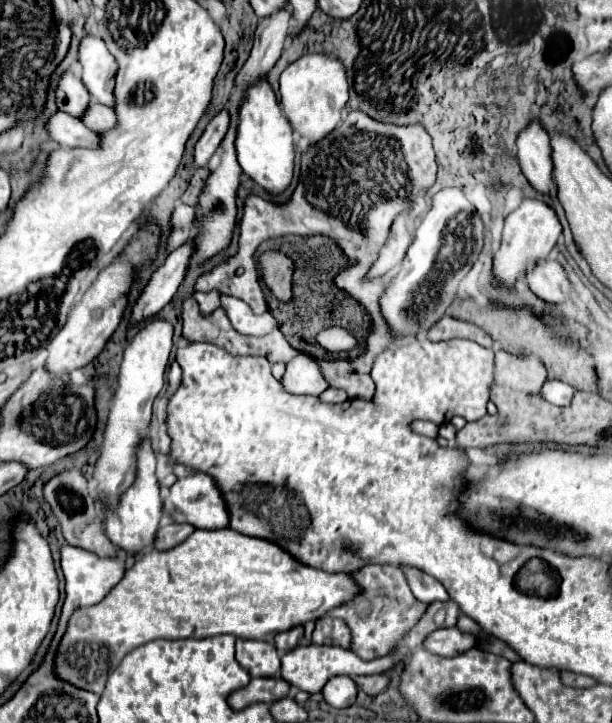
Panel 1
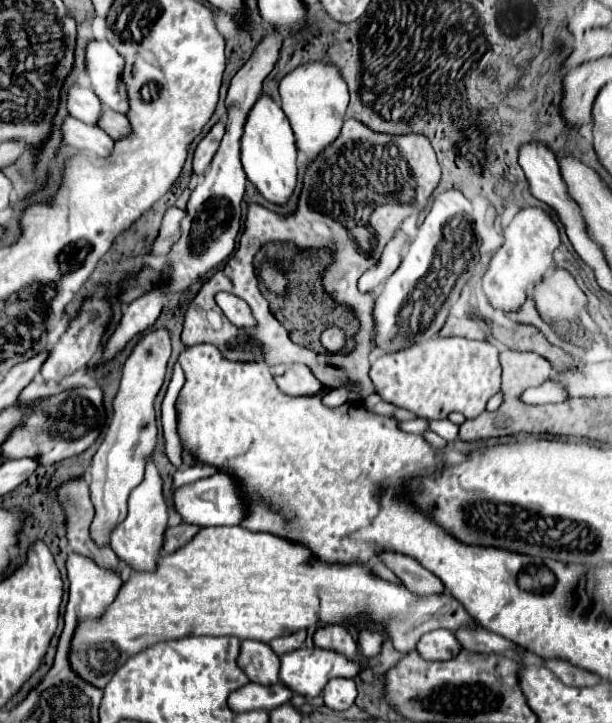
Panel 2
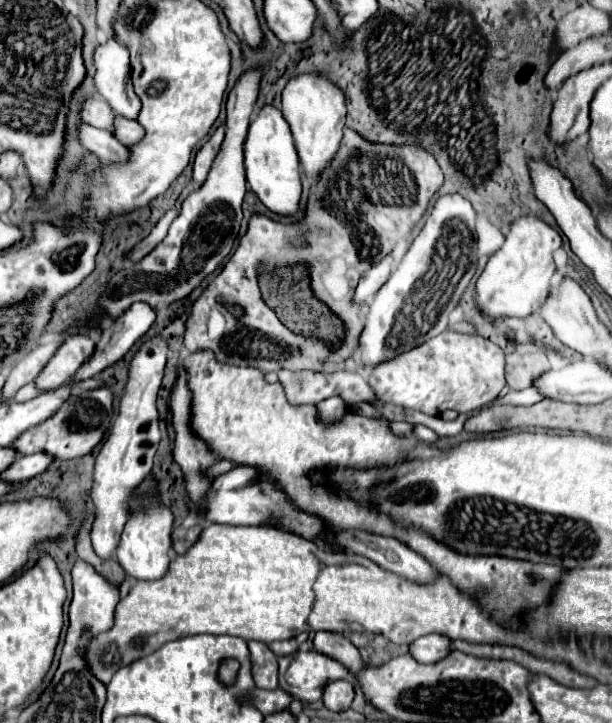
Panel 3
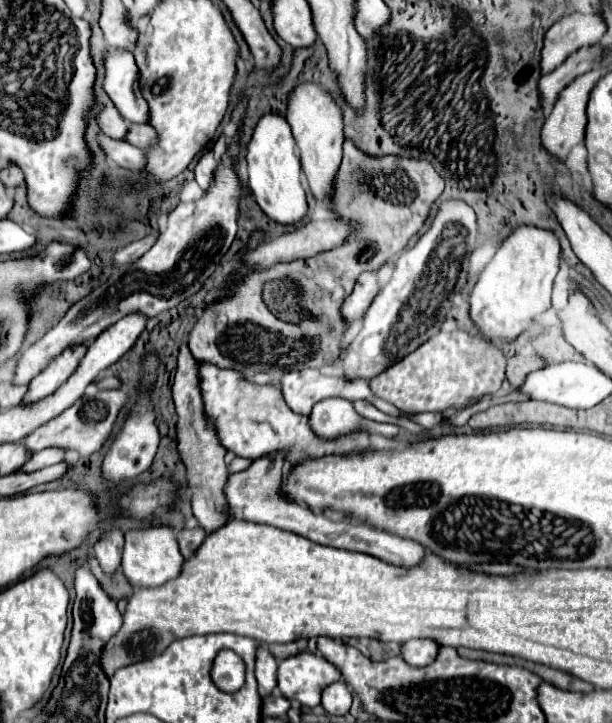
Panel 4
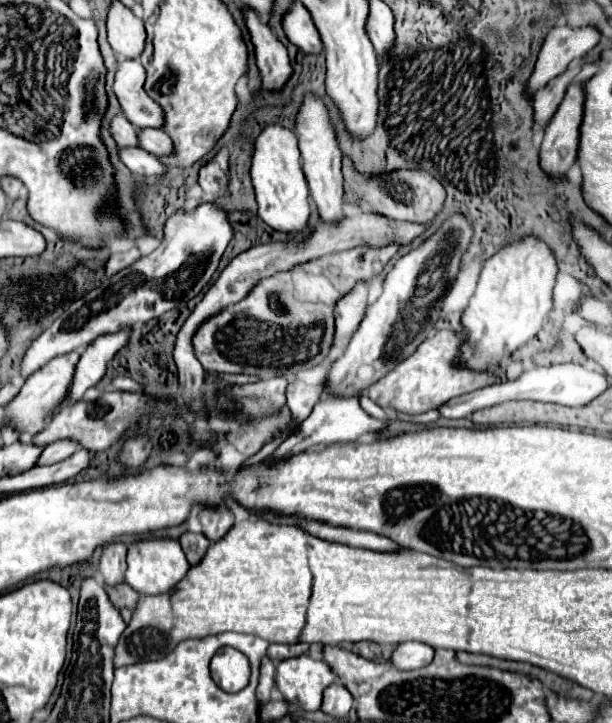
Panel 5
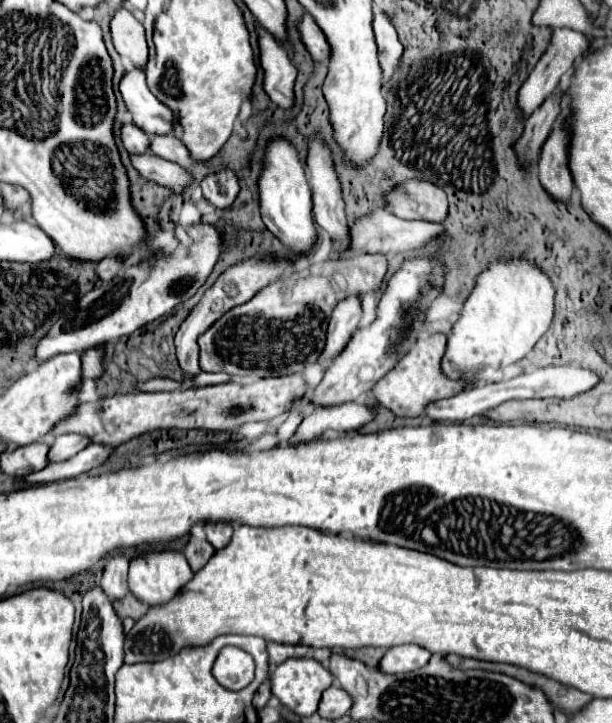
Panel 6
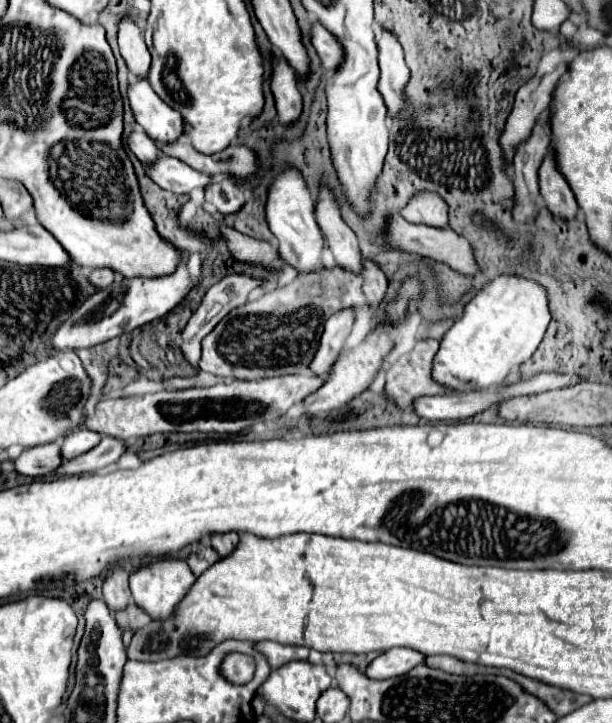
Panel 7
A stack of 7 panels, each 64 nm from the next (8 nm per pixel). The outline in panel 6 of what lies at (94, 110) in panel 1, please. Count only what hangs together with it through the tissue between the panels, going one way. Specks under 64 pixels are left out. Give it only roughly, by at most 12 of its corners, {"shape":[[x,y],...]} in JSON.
{"shape":[[174,134],[152,136],[152,154],[184,168],[200,164]]}

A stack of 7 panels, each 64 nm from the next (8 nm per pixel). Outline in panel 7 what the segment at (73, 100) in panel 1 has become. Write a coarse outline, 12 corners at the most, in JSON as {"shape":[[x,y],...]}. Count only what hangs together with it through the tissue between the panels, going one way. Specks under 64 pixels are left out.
{"shape":[[142,128],[128,138],[128,148],[142,164],[158,160],[160,148]]}

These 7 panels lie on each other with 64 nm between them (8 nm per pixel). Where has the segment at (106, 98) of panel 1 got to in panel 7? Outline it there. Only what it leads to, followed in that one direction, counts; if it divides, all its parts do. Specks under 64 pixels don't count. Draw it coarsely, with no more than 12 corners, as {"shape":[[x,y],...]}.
{"shape":[[148,80],[128,88],[136,122],[160,144],[184,136],[180,112]]}

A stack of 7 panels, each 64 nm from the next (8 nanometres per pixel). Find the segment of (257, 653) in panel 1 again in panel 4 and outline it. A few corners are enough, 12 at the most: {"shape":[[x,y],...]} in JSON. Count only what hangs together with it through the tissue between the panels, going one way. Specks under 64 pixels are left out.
{"shape":[[266,648],[256,656],[258,692],[262,698],[276,688],[276,658]]}

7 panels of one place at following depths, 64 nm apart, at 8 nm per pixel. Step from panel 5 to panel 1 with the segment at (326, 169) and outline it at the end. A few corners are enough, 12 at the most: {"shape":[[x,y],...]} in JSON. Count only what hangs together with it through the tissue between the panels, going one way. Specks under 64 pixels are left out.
{"shape":[[308,54],[280,76],[280,104],[318,144],[342,120],[340,60]]}

